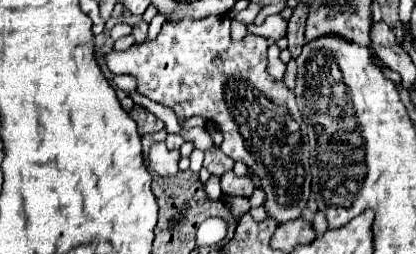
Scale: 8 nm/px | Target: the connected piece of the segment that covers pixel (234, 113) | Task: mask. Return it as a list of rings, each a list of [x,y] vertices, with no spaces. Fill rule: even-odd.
[[[211,17],[211,19],[181,19],[179,23],[165,23],[161,27],[161,33],[155,39],[147,39],[143,45],[133,45],[127,51],[111,51],[107,55],[107,67],[115,75],[127,73],[127,75],[137,77],[137,91],[141,95],[149,97],[155,103],[171,107],[177,113],[179,119],[201,115],[209,123],[215,123],[221,129],[221,133],[223,133],[223,153],[229,155],[229,157],[233,157],[235,161],[243,161],[245,165],[249,165],[255,171],[255,175],[261,179],[261,189],[267,193],[265,209],[267,209],[269,217],[277,219],[279,223],[291,221],[291,219],[297,219],[301,215],[301,209],[307,205],[307,199],[309,199],[309,193],[311,193],[311,169],[309,169],[311,165],[309,165],[309,147],[307,147],[307,127],[303,127],[303,117],[299,115],[299,109],[295,105],[293,91],[283,81],[273,81],[267,75],[267,71],[265,71],[265,65],[267,65],[267,39],[259,37],[259,35],[247,35],[243,41],[233,43],[231,37],[229,37],[229,23],[231,23],[229,17],[223,17],[223,19],[215,19],[215,17]],[[217,53],[223,53],[223,61],[215,61]]]

